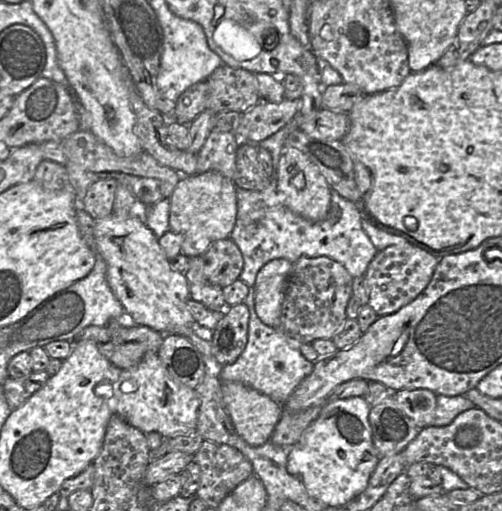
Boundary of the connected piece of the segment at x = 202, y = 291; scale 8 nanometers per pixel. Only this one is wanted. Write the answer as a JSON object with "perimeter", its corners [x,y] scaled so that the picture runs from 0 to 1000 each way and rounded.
{"perimeter":[[[402,501],[376,505],[376,524],[367,538],[376,558],[382,587],[404,595],[418,607],[446,611],[454,599],[446,589],[442,564],[410,548],[404,534]]]}

